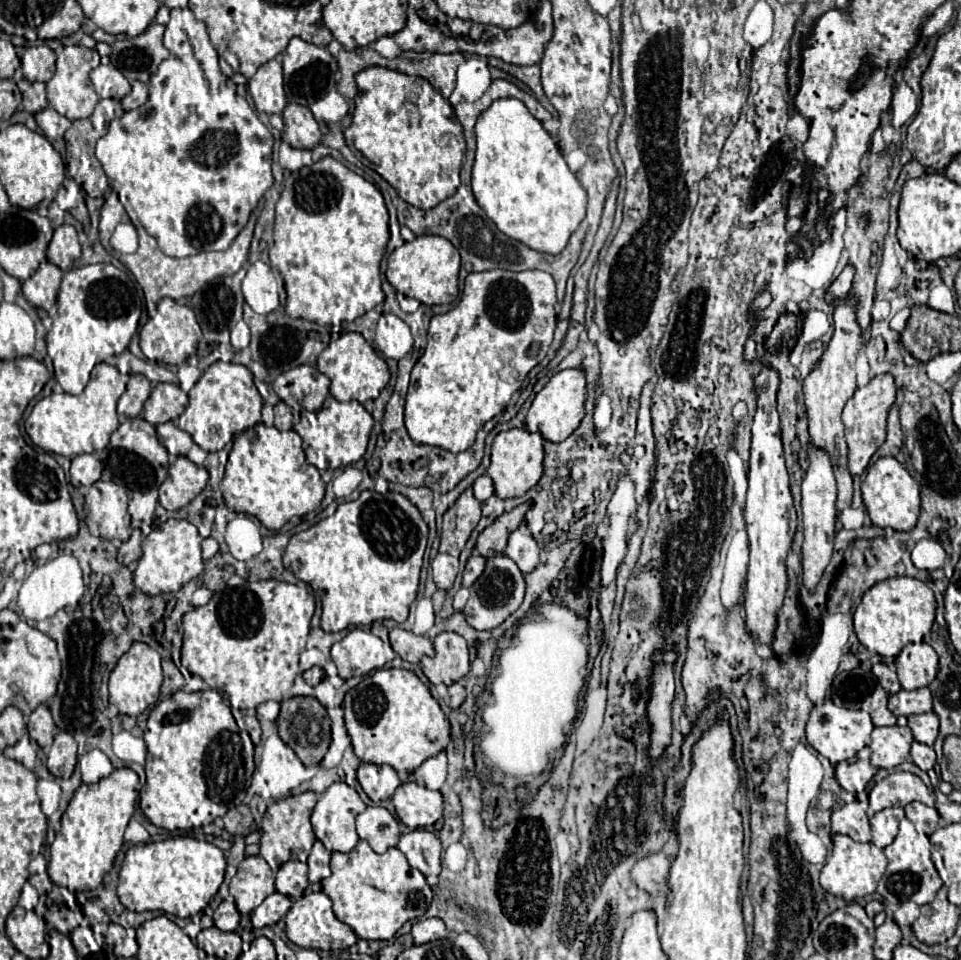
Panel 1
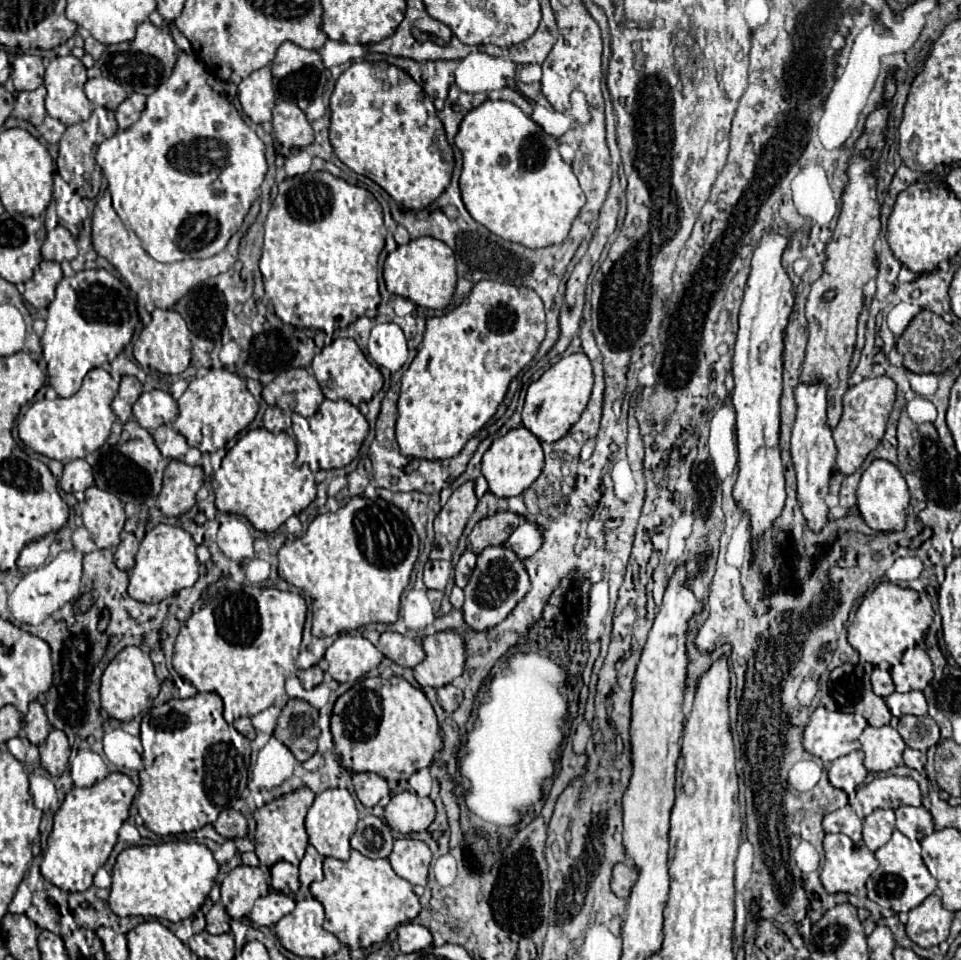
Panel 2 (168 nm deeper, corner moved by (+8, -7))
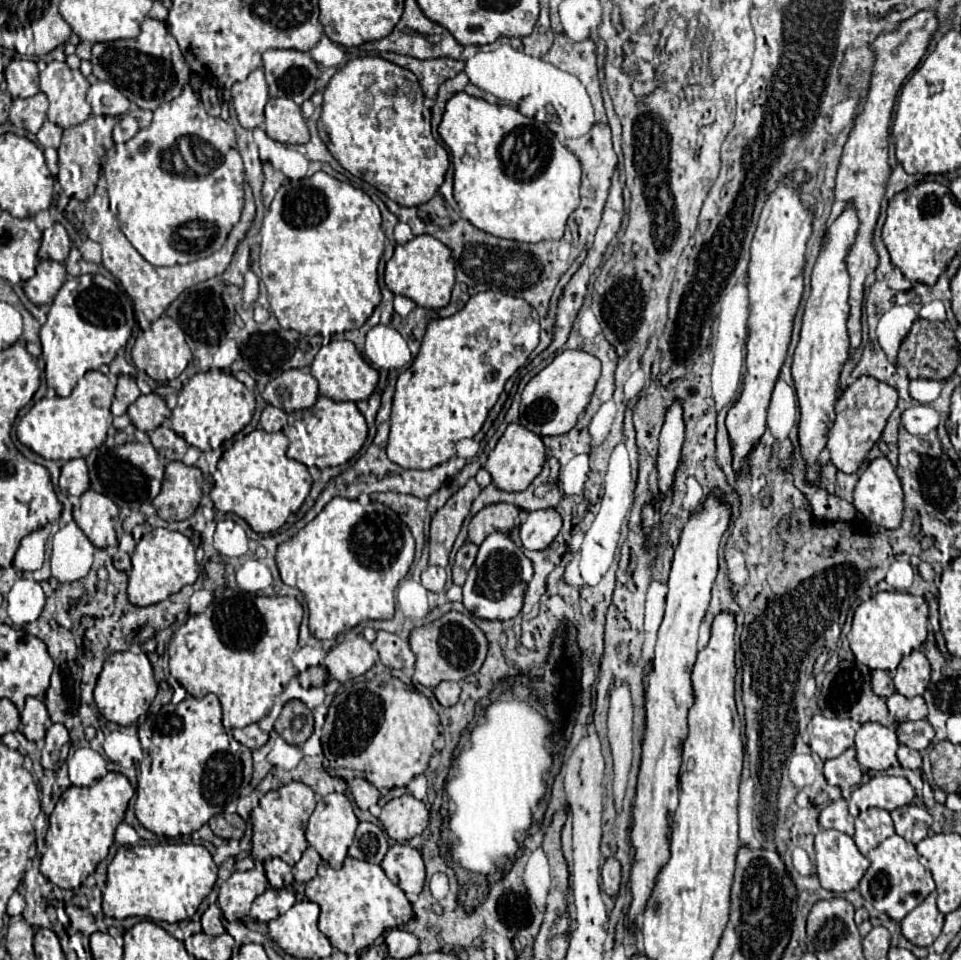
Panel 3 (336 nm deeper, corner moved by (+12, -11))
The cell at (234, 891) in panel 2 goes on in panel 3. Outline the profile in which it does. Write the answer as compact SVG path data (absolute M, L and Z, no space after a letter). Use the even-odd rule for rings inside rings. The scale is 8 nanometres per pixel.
M253 868L247 872L233 872L227 882L219 888L219 906L223 916L233 922L249 914L253 900L269 888L263 868Z

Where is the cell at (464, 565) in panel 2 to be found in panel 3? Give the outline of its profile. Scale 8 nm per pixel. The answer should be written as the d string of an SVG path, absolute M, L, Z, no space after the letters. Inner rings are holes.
M467 540L467 542L459 548L459 552L457 552L457 556L455 556L455 562L453 562L453 582L455 582L457 586L461 586L461 584L465 582L467 572L469 572L469 568L471 568L473 562L475 562L475 556L477 556L477 546Z

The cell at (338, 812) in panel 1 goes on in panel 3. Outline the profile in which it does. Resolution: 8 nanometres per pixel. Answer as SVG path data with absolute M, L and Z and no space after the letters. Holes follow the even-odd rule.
M327 794L327 796L319 798L317 808L313 810L313 814L309 818L307 840L319 852L319 856L325 862L329 862L333 868L341 868L343 860L347 856L347 848L353 842L357 824L359 824L359 820L357 820L357 816L353 812L353 806L351 806L349 798L345 794Z

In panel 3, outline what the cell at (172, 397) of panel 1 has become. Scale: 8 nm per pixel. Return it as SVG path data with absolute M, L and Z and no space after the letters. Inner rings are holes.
M155 392L147 394L147 396L139 396L127 410L131 422L135 424L135 428L139 428L141 432L151 432L157 426L161 426L161 422L165 418L171 416L171 410L167 408L165 400L161 396L157 396Z

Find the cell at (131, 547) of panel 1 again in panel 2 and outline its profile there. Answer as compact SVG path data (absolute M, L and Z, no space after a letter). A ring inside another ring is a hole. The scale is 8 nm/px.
M127 534L127 536L121 540L121 544L117 546L117 552L115 552L115 564L117 564L119 570L129 572L129 570L133 568L137 546L139 546L139 542L137 542L137 538L135 538L133 534Z

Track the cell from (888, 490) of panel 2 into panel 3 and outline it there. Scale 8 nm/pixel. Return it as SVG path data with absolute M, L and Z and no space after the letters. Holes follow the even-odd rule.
M875 458L855 486L855 508L873 524L899 528L903 518L903 488L891 462Z

